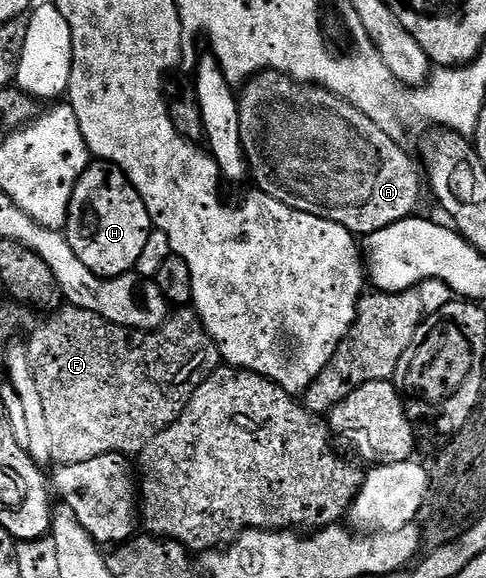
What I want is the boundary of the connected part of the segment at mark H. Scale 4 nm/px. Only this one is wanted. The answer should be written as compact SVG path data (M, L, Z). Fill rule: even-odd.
M105 161L91 162L74 190L75 200L86 199L86 212L82 215L82 240L77 240L76 250L90 269L98 275L113 277L133 272L140 261L140 255L148 243L152 230L152 220L142 194L134 188L129 177L116 163Z

